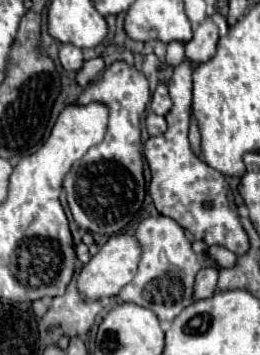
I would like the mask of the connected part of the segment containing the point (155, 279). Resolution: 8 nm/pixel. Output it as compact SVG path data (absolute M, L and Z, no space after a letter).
M149 216L139 222L135 232L141 244L141 262L135 278L121 288L119 298L123 302L133 302L153 310L161 322L171 322L183 308L187 308L193 298L195 274L205 266L215 266L207 254L195 254L191 242L185 238L185 230L167 216Z

